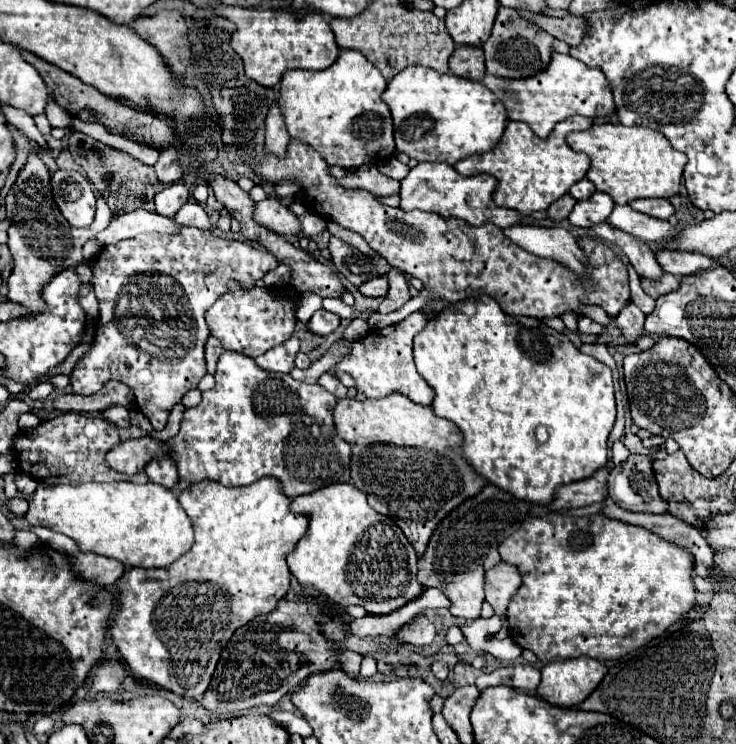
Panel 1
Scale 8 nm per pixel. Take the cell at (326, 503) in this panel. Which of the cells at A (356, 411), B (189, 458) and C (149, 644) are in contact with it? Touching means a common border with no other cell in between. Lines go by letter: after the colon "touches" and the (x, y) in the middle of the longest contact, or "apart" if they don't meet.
A: touches (385, 516)
B: touches (321, 487)
C: touches (300, 538)

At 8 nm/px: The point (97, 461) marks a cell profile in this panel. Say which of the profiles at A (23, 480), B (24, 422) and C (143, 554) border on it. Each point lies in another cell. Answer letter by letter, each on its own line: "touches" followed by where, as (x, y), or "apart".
A: touches (29, 474)
B: touches (31, 429)
C: touches (93, 481)

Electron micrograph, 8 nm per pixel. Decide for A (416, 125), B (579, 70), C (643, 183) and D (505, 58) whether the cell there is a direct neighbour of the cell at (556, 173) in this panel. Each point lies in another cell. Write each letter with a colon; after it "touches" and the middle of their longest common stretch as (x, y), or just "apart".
A: touches (485, 151)
B: touches (552, 128)
C: touches (579, 151)
D: apart

